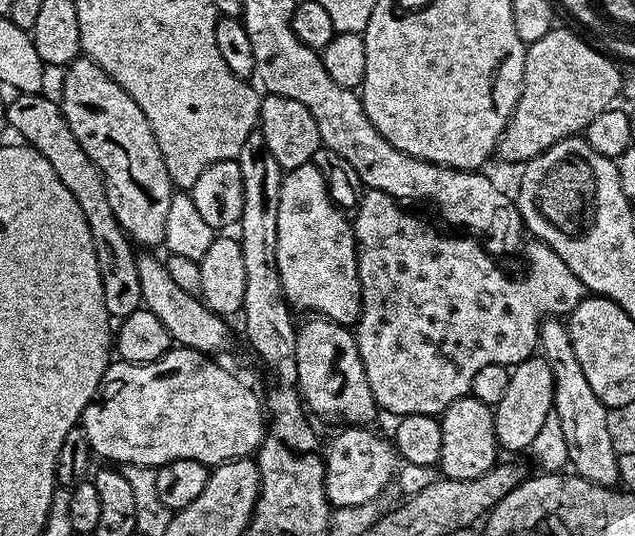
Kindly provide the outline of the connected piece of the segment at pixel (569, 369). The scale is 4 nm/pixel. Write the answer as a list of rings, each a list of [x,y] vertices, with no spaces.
[[[547,316],[538,328],[537,348],[552,367],[554,376],[553,416],[560,419],[560,431],[566,444],[566,459],[575,474],[597,485],[611,487],[619,484],[618,453],[613,449],[611,433],[608,431],[608,409],[600,399],[596,399],[588,379],[576,359],[576,351],[570,342],[570,330],[565,320],[557,316]]]

